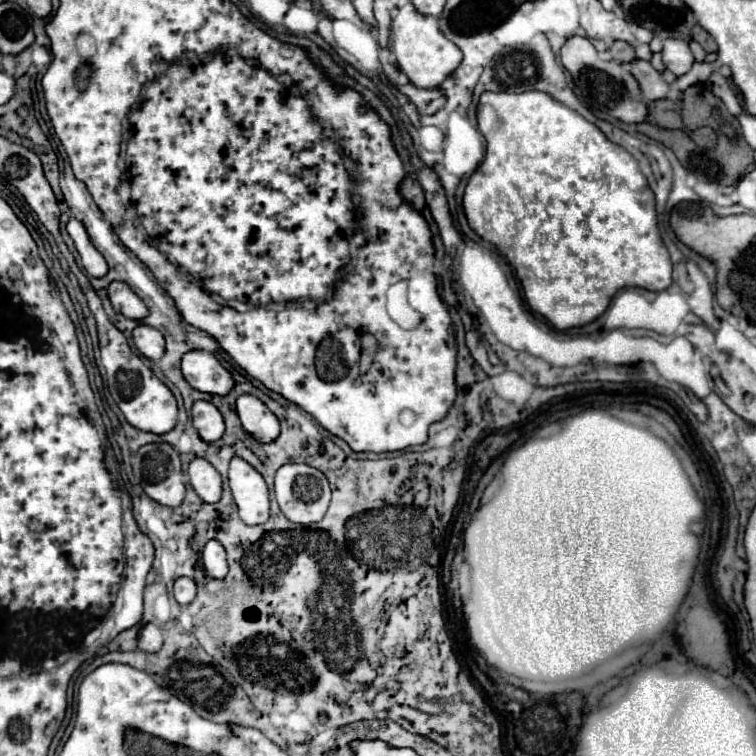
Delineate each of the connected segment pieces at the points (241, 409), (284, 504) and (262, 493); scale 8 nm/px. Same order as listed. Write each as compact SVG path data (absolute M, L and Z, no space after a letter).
M240 395L236 399L236 413L244 429L260 443L272 443L280 435L278 417L254 395Z
M282 465L276 473L274 481L274 491L276 491L276 501L282 509L282 513L298 525L308 525L308 523L318 523L324 519L328 505L330 505L330 485L328 479L324 477L322 471L310 467L310 465Z
M244 459L230 461L228 485L232 489L238 513L244 523L260 525L270 517L270 491L264 477Z

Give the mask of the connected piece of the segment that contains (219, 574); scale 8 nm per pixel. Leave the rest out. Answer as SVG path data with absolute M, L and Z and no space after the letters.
M216 539L206 543L206 547L202 551L202 561L204 561L204 567L206 567L210 577L214 577L214 579L224 579L226 577L226 573L228 573L226 549Z

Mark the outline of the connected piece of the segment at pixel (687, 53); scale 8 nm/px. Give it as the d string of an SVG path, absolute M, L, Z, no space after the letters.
M666 39L664 49L662 49L662 61L664 61L664 67L678 77L678 75L684 75L692 67L694 55L684 41Z

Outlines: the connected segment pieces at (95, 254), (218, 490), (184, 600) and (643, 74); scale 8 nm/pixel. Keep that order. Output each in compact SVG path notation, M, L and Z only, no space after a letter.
M70 221L66 225L66 229L68 229L70 237L76 243L76 249L80 253L80 257L82 257L82 265L84 265L86 273L90 277L104 277L108 273L108 263L106 263L104 255L92 245L92 241L90 241L84 225L80 221Z
M202 457L192 459L188 467L190 485L198 493L198 497L206 503L216 503L222 495L222 477L220 473Z
M178 577L174 581L174 597L180 605L188 605L196 597L196 583L188 577Z
M634 59L632 63L628 63L628 71L640 83L640 91L648 103L656 101L656 99L664 99L668 95L670 85L662 81L660 73L648 61Z

